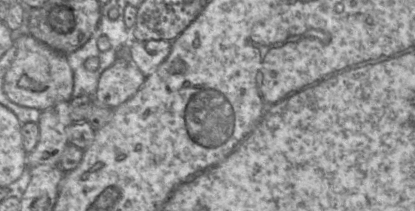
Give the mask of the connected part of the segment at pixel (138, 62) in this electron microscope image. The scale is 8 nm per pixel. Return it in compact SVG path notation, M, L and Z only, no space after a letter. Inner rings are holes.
M131 39L129 47L130 60L138 67L142 74L147 77L168 57L171 52L172 41L137 41Z

